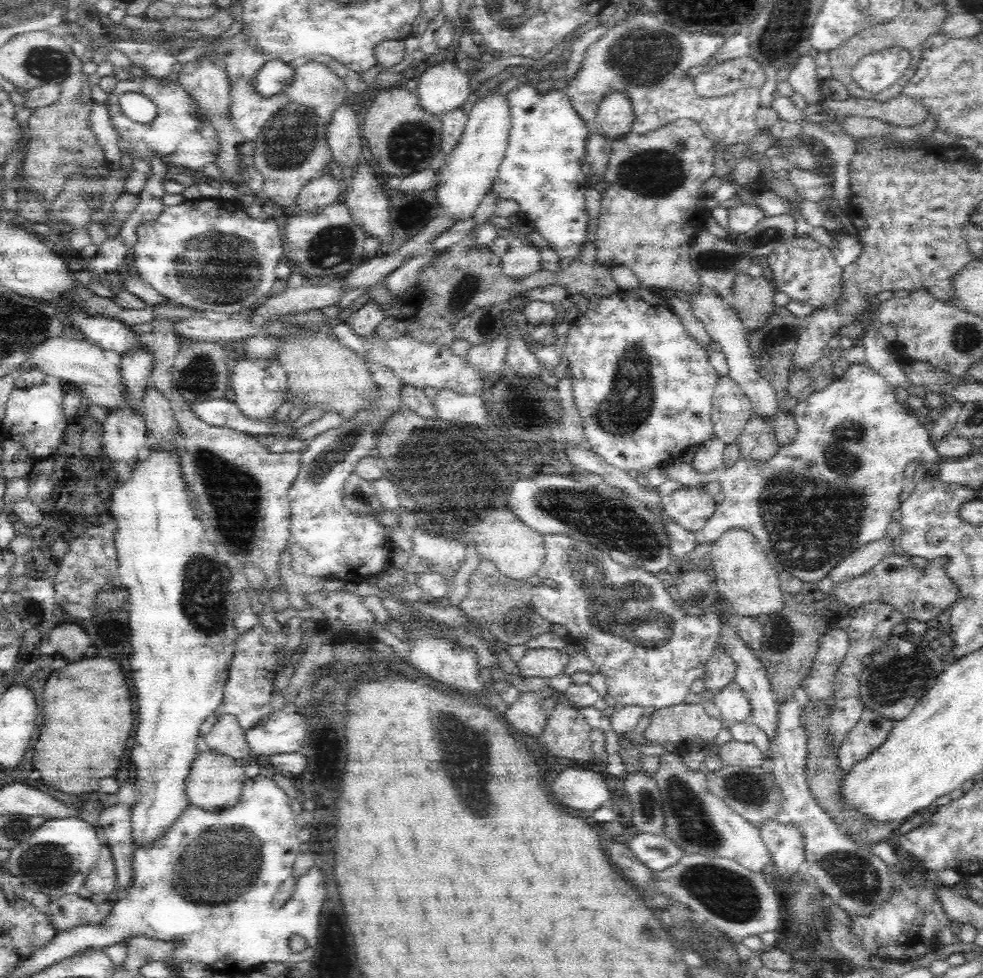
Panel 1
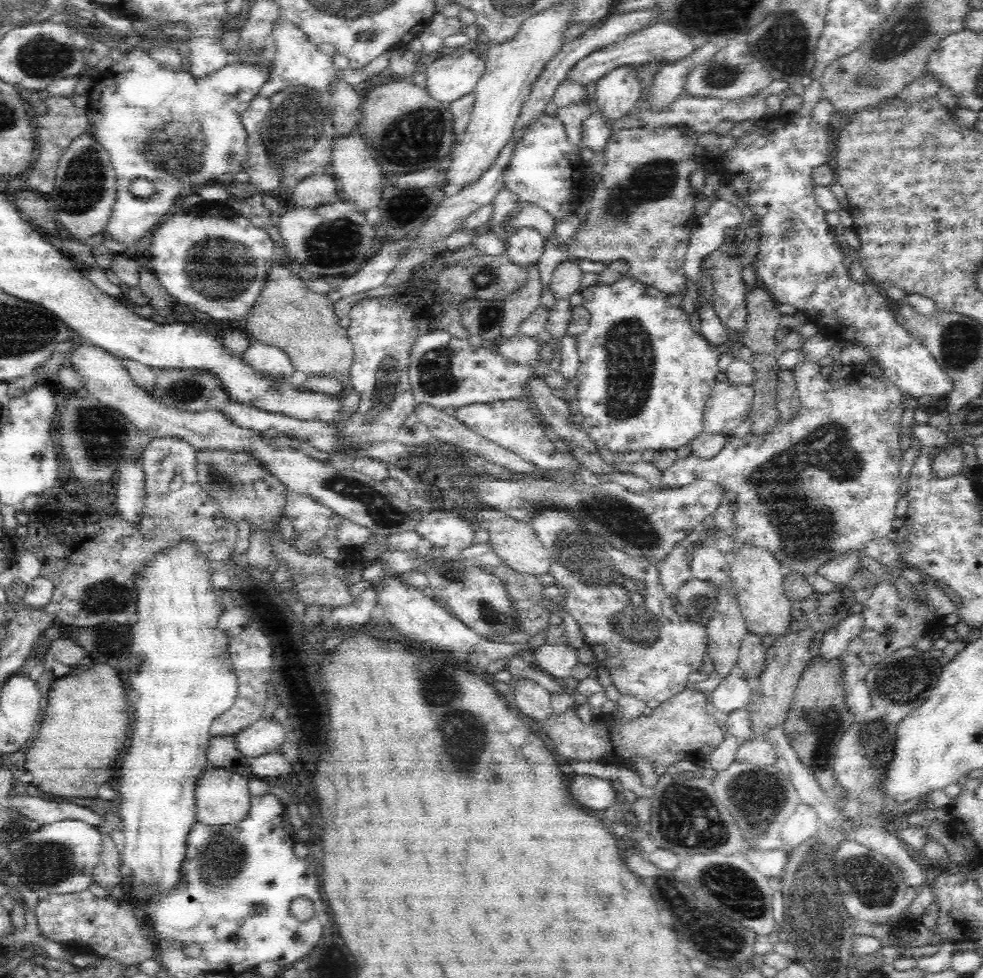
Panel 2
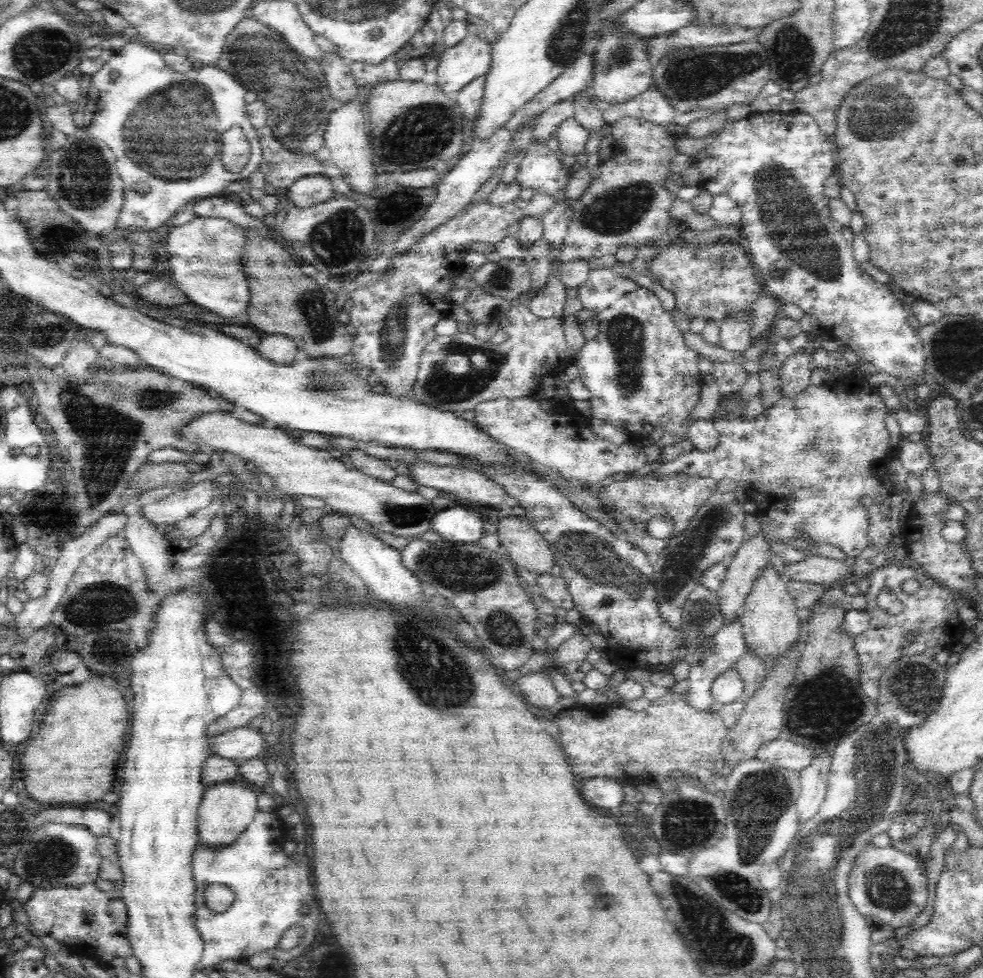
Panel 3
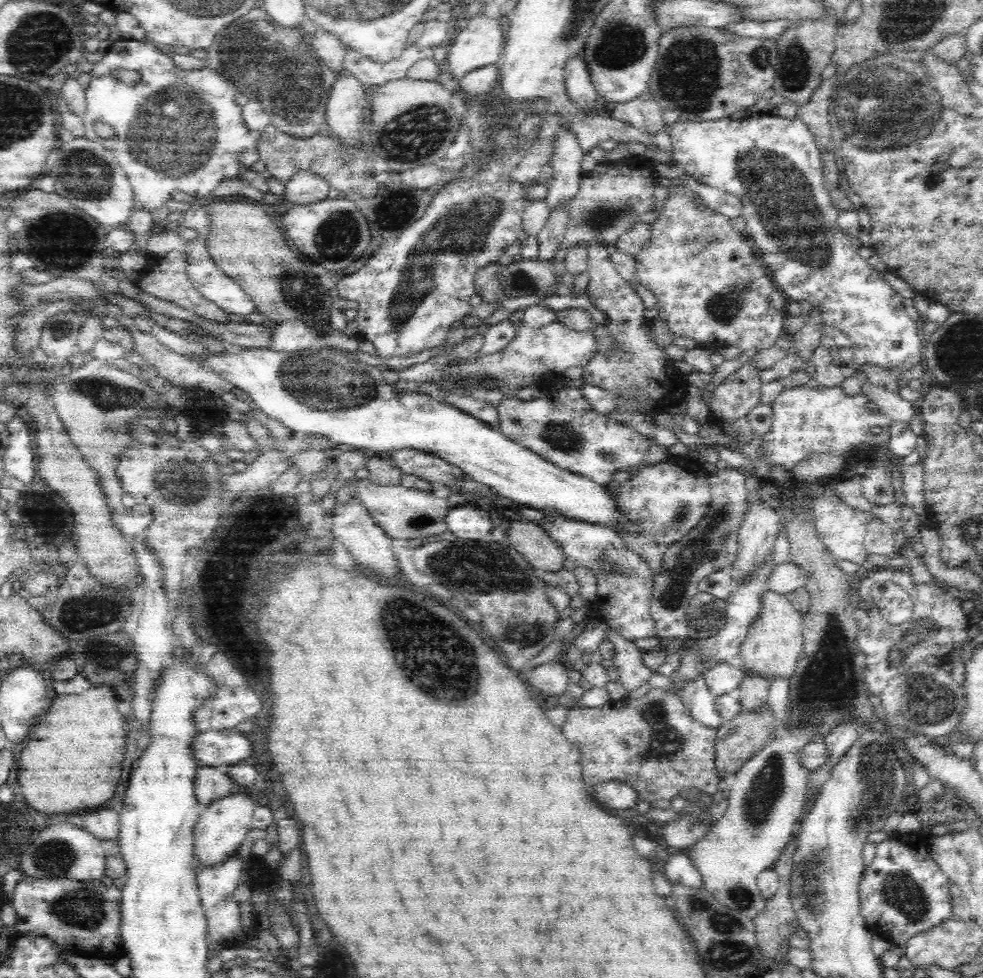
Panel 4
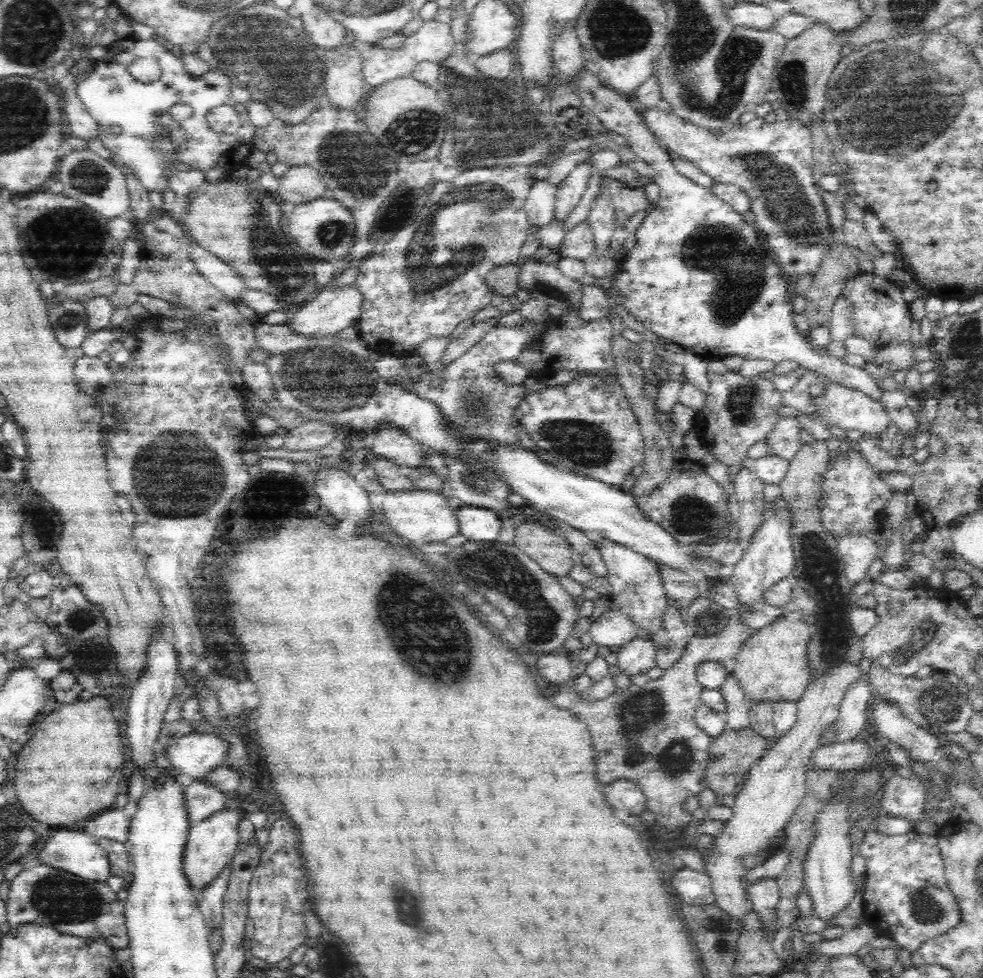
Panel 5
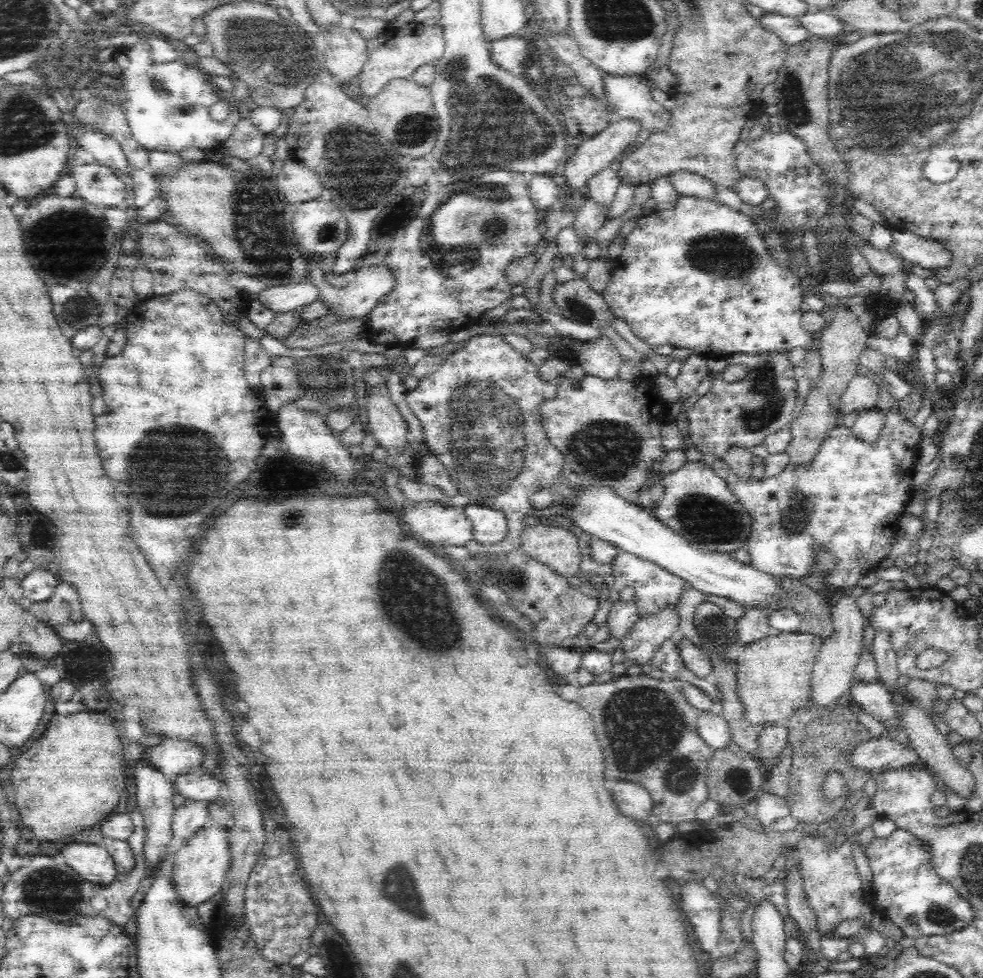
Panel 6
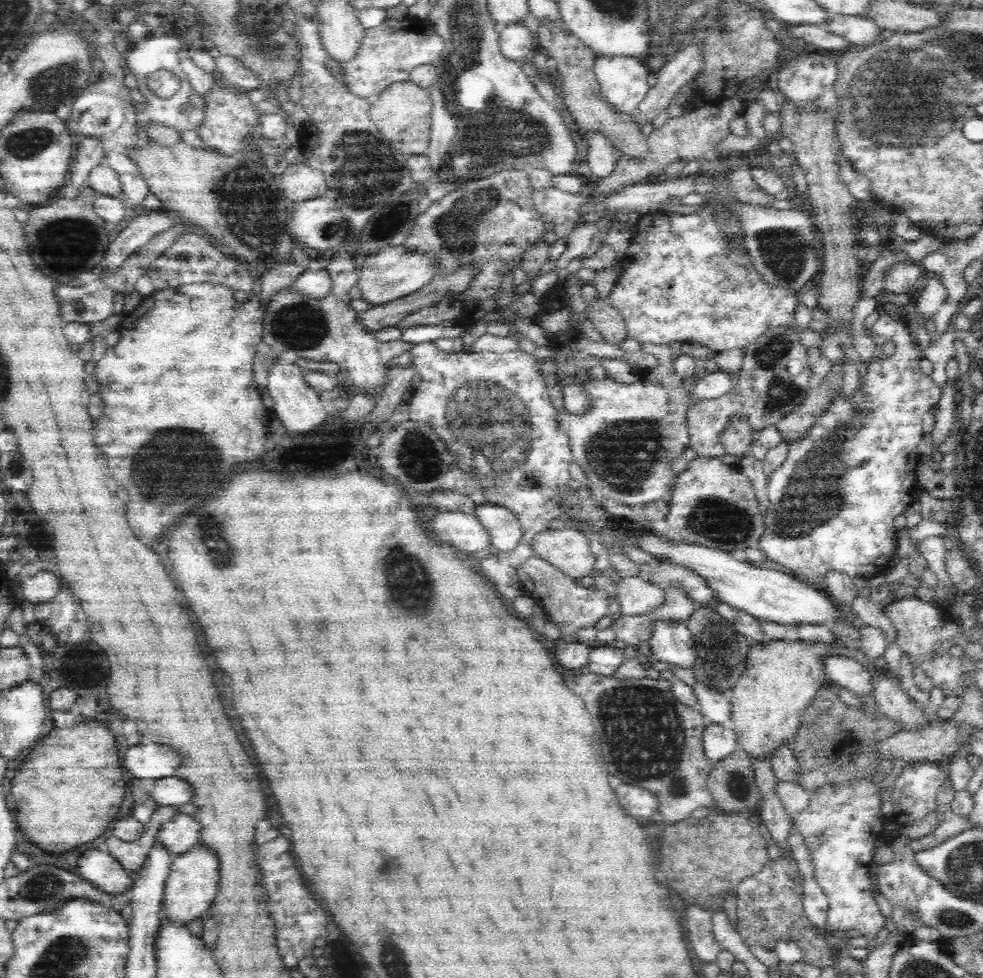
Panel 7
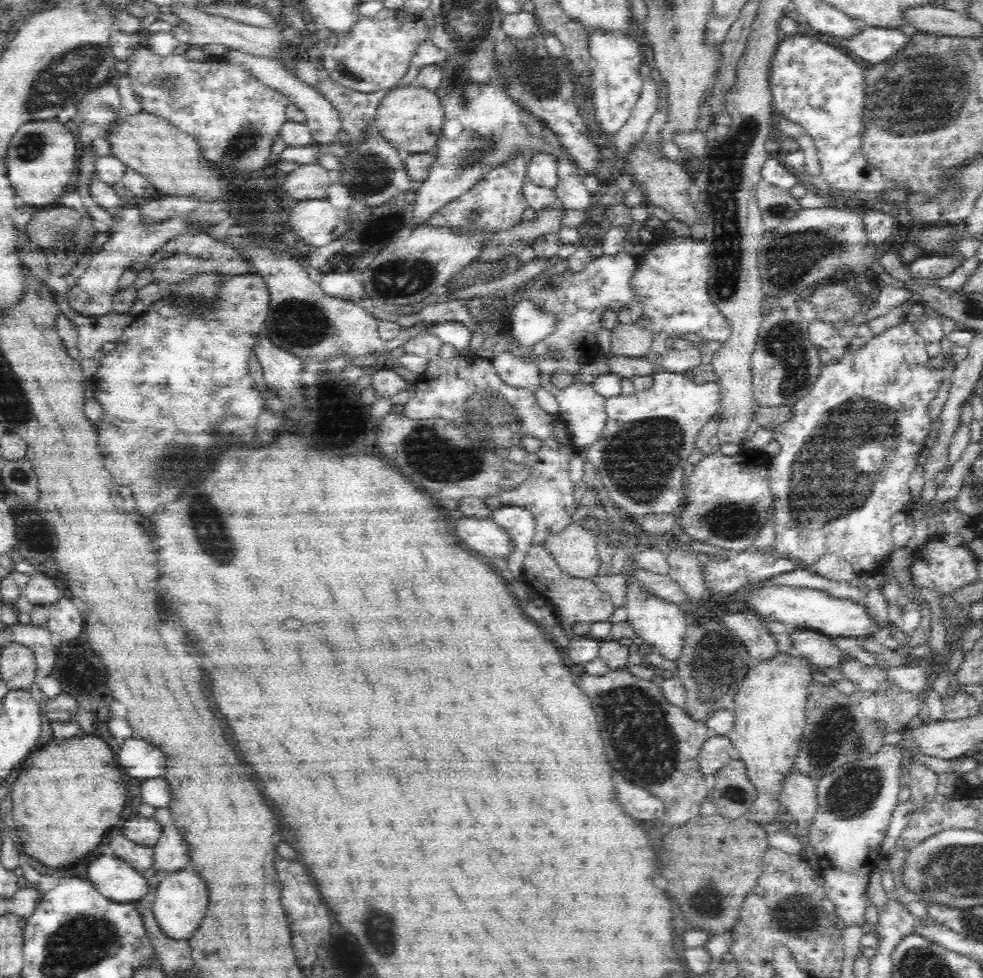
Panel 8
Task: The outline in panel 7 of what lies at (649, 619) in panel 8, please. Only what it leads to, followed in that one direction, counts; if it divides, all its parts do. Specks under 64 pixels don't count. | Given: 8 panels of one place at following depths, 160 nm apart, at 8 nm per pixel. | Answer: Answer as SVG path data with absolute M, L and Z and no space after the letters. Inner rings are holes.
M660 621L650 637L651 653L655 660L676 668L693 669L698 660L695 639L685 623Z

